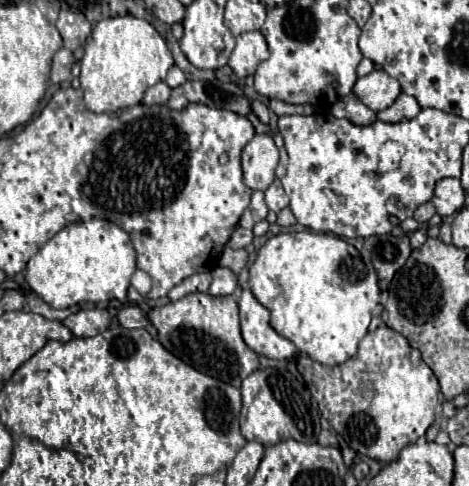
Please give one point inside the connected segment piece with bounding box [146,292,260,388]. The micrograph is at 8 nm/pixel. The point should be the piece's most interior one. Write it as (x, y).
(204, 331)

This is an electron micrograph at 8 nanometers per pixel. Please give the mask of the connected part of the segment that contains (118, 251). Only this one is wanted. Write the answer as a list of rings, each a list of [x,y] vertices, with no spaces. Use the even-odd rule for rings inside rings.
[[[110,220],[76,222],[62,228],[50,238],[26,266],[28,286],[52,308],[72,308],[84,302],[108,302],[112,298],[126,300],[130,278],[136,270],[136,250],[130,236]]]

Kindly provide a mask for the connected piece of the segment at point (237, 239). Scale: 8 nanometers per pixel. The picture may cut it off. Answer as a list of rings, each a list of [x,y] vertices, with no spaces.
[[[238,226],[234,232],[232,232],[232,236],[230,236],[230,240],[228,240],[228,246],[230,248],[246,248],[250,242],[252,242],[252,230],[246,230],[246,228],[242,228],[242,226]]]

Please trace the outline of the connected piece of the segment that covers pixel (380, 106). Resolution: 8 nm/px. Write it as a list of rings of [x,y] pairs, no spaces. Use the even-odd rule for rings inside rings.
[[[372,70],[370,74],[356,80],[352,94],[370,110],[380,112],[392,106],[394,100],[400,96],[400,84],[384,70]]]

